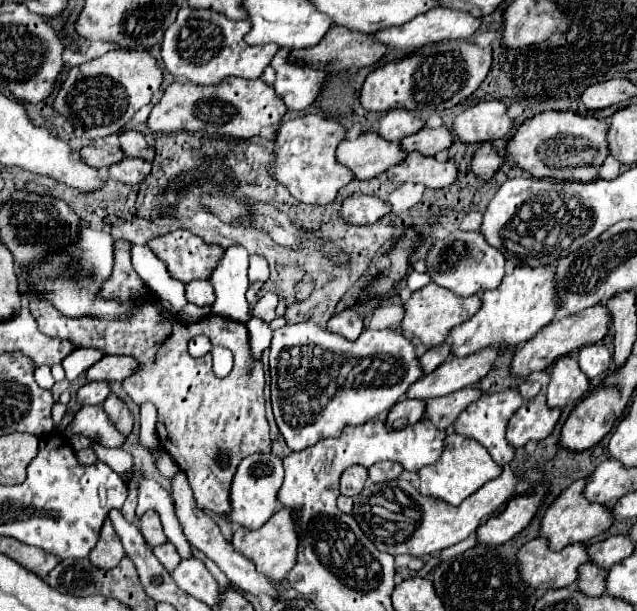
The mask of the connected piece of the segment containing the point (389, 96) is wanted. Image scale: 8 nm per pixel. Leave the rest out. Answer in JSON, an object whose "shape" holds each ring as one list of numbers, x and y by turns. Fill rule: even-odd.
{"shape":[[445,41,445,43,429,45,429,47,419,49,417,53,401,59,401,61,387,63,387,65,371,71,363,83,363,89,361,89,361,105,367,111,407,109,407,111,413,111,419,115,425,115,431,111,445,111,445,109,455,107,463,99,467,99,481,85,481,81,487,77,489,69,491,69,491,47,483,49,483,47,477,47,475,43,469,43,469,41]]}

